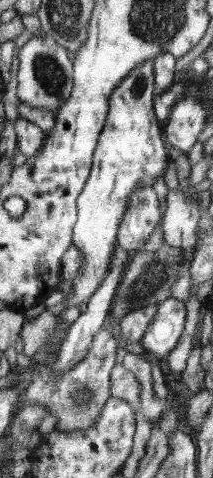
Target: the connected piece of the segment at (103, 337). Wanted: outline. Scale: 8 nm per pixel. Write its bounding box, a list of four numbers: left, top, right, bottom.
[23,328,120,435]

